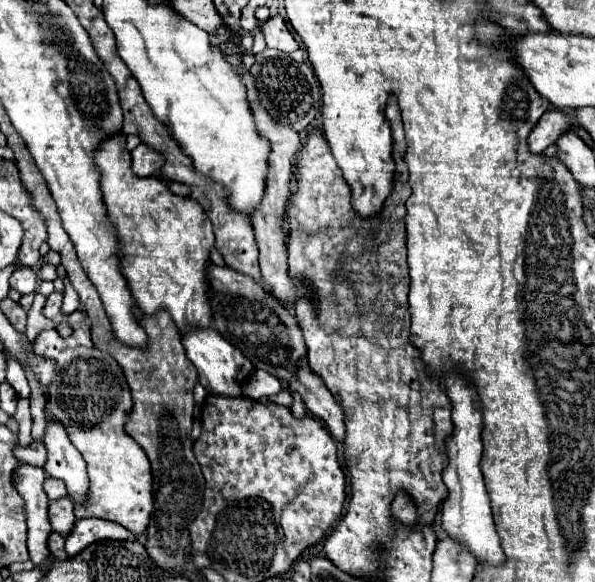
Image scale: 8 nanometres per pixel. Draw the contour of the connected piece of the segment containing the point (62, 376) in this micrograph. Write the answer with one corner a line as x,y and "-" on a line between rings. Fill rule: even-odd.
52,292
42,314
56,324
70,324
72,334
62,338
58,330
46,330
38,334
34,346
36,354
54,358
56,366
60,366
60,374
56,374
56,382
52,382
52,414
56,414
56,418
68,426
68,436
88,466
88,496
84,504
74,506
74,516
104,518
122,524
134,534
142,534
148,528
154,508
152,469
138,442
124,432
124,422
132,410
128,382
116,360
110,358
108,362
94,356
96,348
90,338
86,316
80,310
68,316
60,314
62,298
64,292

